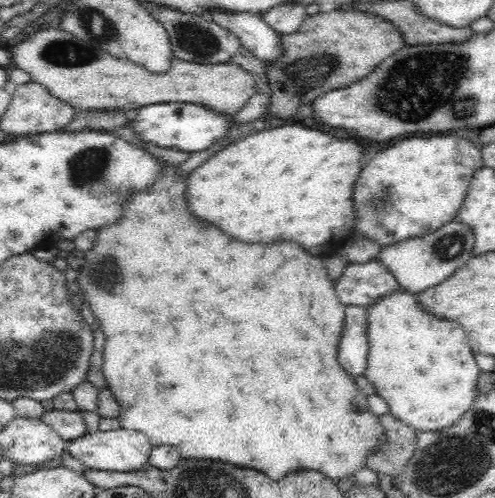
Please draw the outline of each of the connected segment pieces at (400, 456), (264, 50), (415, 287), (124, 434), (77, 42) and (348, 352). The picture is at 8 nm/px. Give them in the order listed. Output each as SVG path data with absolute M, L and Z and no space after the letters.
M392 414L378 416L378 418L382 427L384 427L388 442L384 442L384 444L378 446L378 452L374 452L374 455L369 457L368 462L366 462L366 467L376 473L382 472L383 474L388 474L393 481L402 475L404 468L406 468L406 462L412 458L414 450L416 450L416 430L404 424L395 416L392 416Z
M212 12L212 20L222 28L233 32L241 42L241 46L249 50L262 65L270 67L284 54L280 35L270 28L261 15L249 12Z
M452 221L444 224L432 234L426 234L422 239L406 239L385 247L375 260L395 277L403 291L412 294L424 292L428 288L441 284L454 272L457 272L470 258L474 258L474 231L466 223Z
M122 428L87 432L82 438L65 441L64 446L70 456L80 460L87 469L110 472L134 472L145 468L144 466L148 465L149 454L153 447L145 434Z
M48 28L40 30L34 35L20 41L12 48L12 60L15 68L25 70L30 74L32 81L44 85L50 94L66 101L66 104L81 110L129 110L144 105L166 103L201 104L215 114L233 115L246 106L256 90L257 81L250 71L238 66L235 61L224 64L198 64L186 62L173 57L171 68L166 74L158 75L146 70L142 66L130 63L130 60L120 60L106 51L102 51L94 43L84 42L70 32Z
M346 306L345 328L338 346L338 364L351 377L364 375L366 370L366 356L368 356L369 322L366 321L368 312L360 306Z

